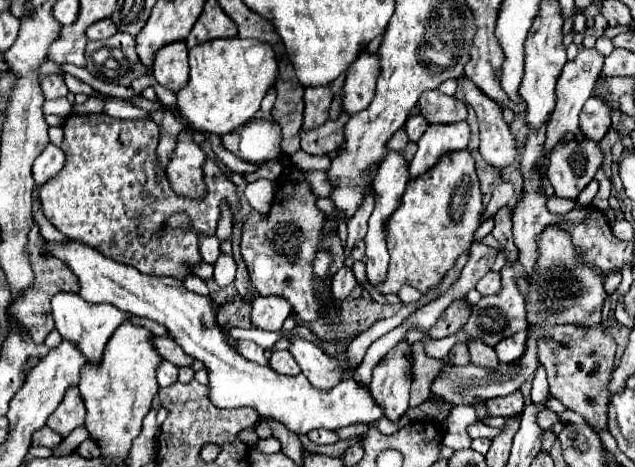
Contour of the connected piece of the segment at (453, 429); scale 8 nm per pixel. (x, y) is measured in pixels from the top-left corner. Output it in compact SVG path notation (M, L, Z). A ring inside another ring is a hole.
M453 406L444 423L446 435L442 437L442 444L452 448L454 451L470 448L472 439L466 433L466 428L472 422L470 418L478 418L471 406Z

